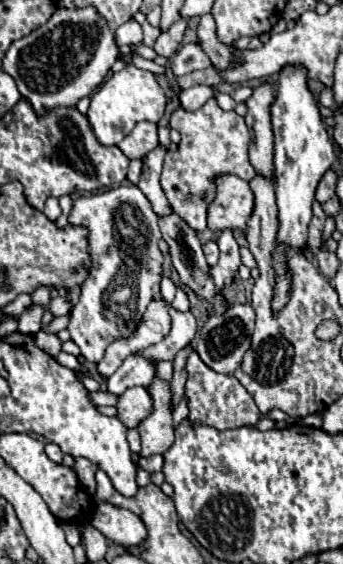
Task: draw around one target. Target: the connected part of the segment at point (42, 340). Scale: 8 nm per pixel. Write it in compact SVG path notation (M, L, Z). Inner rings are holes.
M39 330L39 332L35 334L35 342L37 342L37 346L39 346L41 350L45 350L47 354L51 354L53 358L61 352L61 346L63 346L63 342L59 340L57 334L45 334L43 330Z

